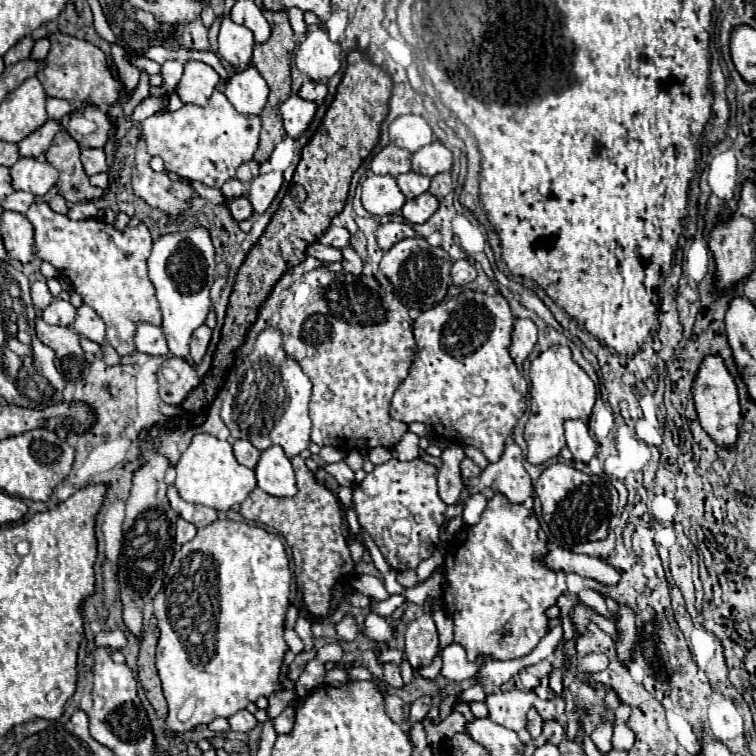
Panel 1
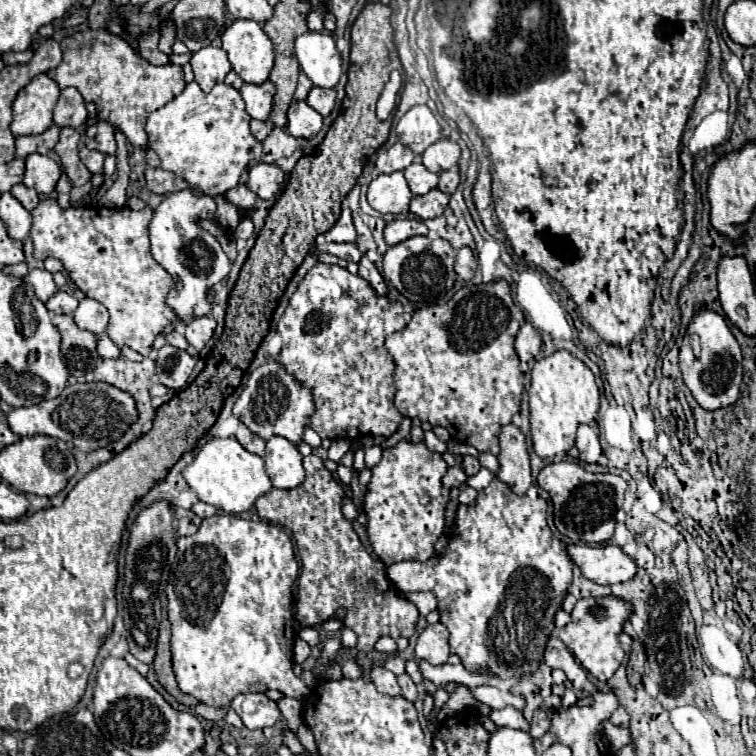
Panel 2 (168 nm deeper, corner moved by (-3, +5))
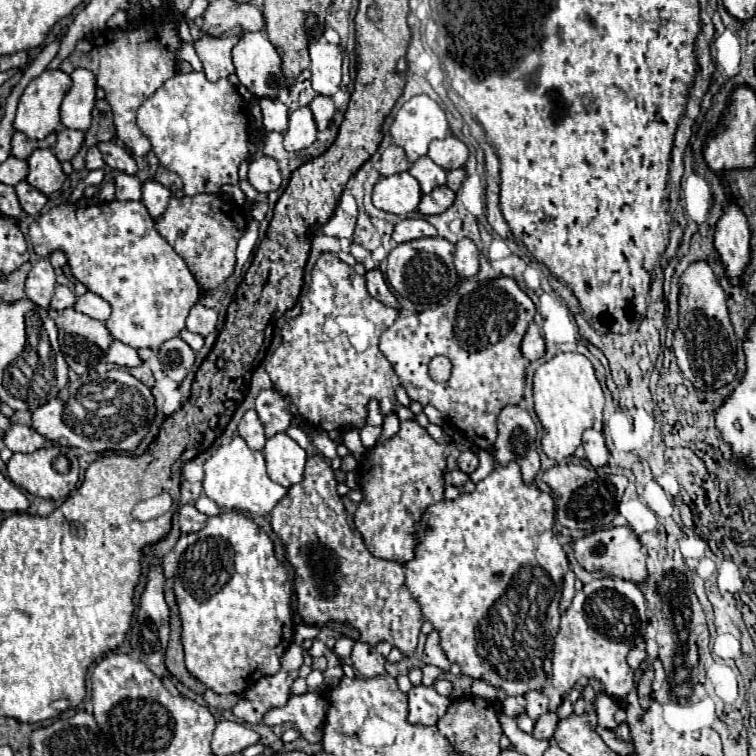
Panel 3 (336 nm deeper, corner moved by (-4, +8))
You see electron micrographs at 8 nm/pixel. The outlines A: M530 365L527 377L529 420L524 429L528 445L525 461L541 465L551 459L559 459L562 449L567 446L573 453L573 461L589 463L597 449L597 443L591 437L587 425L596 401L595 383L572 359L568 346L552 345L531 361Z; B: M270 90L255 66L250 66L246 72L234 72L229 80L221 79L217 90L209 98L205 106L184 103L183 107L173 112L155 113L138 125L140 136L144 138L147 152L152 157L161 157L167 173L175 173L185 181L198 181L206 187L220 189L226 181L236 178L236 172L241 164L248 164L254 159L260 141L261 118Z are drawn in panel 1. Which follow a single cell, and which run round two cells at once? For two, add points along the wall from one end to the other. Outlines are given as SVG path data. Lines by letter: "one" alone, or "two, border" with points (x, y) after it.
A: two, border (586, 423), (580, 419), (568, 419), (563, 424), (566, 445)
B: two, border (217, 90), (242, 114), (259, 116)

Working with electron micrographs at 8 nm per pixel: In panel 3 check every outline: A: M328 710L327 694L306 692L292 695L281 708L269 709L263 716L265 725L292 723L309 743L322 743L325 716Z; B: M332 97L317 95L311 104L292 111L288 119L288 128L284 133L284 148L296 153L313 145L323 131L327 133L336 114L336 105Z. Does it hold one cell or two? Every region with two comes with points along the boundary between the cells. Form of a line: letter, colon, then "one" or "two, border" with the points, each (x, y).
A: one
B: two, border (308, 105), (314, 120), (319, 134)

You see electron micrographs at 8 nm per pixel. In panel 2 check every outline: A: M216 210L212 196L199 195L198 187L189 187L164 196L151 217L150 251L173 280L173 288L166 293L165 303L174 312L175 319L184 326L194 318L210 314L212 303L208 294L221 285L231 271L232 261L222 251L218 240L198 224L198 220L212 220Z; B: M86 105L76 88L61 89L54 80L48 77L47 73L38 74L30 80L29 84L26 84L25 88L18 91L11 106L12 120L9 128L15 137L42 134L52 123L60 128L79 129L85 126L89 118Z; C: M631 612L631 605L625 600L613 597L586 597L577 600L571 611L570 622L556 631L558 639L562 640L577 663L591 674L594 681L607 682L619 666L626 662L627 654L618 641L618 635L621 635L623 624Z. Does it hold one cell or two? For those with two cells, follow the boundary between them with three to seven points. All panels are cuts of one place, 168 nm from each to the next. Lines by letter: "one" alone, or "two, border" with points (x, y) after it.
A: one
B: two, border (61, 89), (52, 111), (53, 122)
C: one

